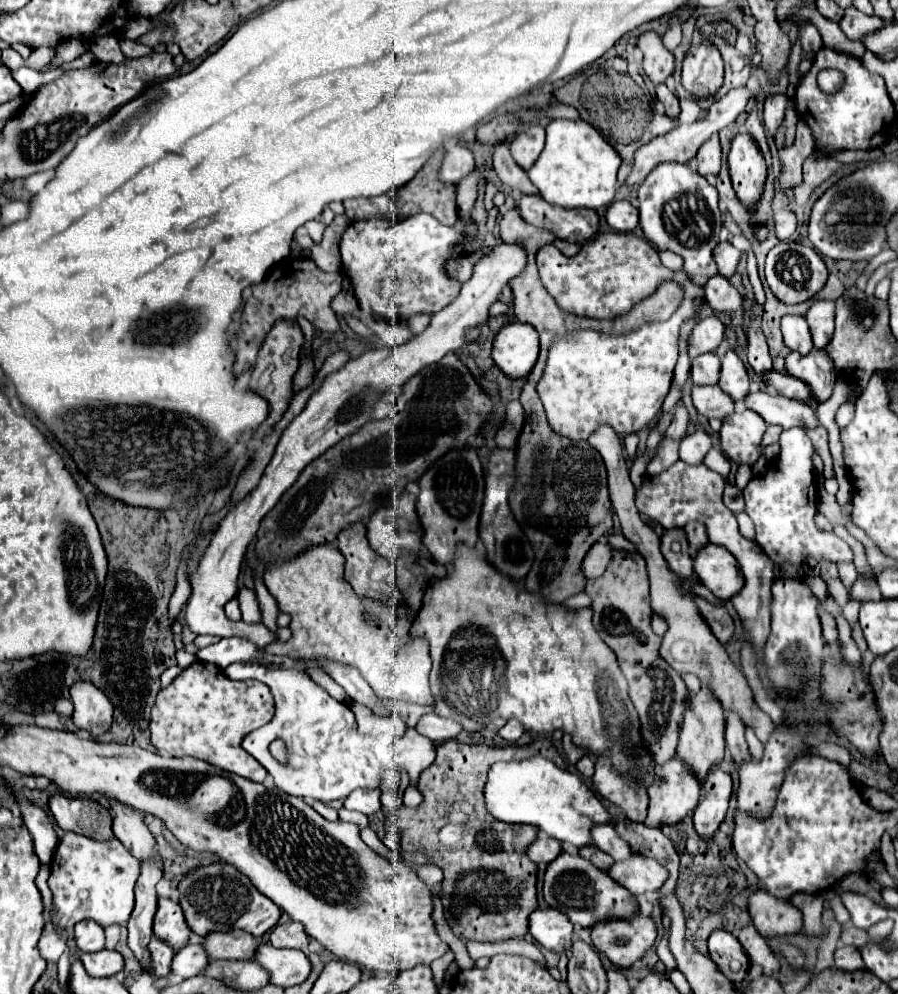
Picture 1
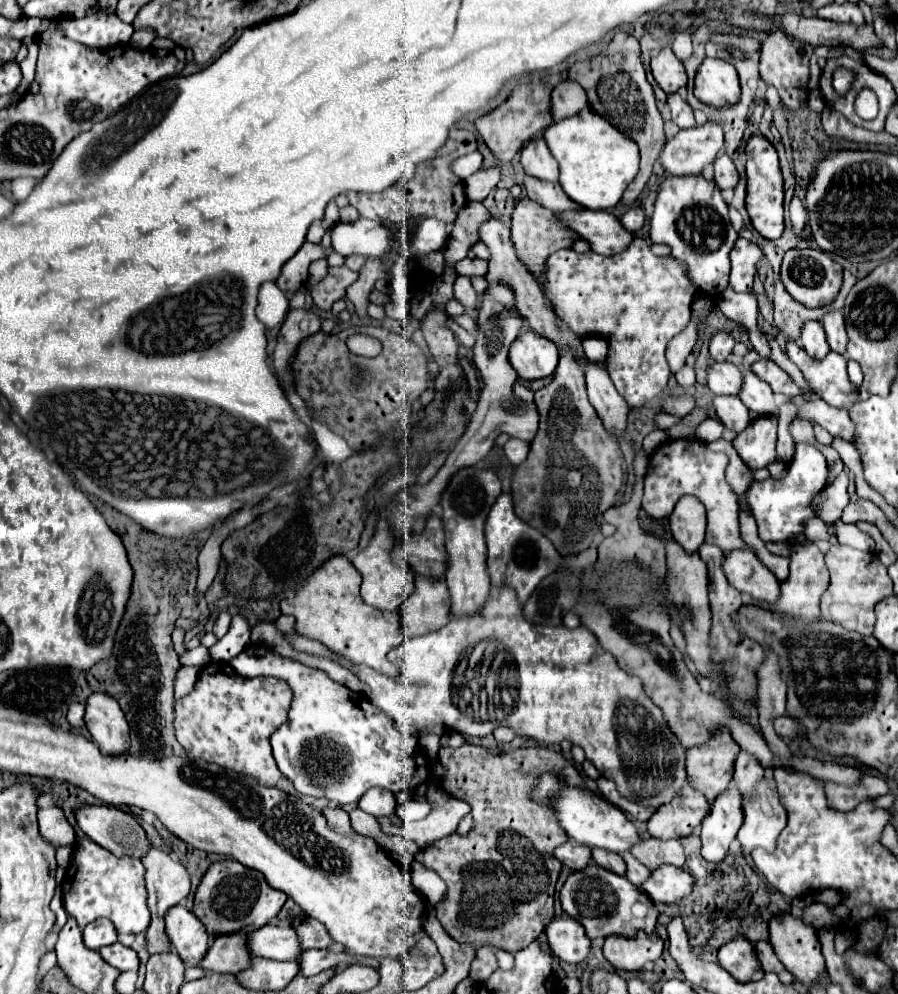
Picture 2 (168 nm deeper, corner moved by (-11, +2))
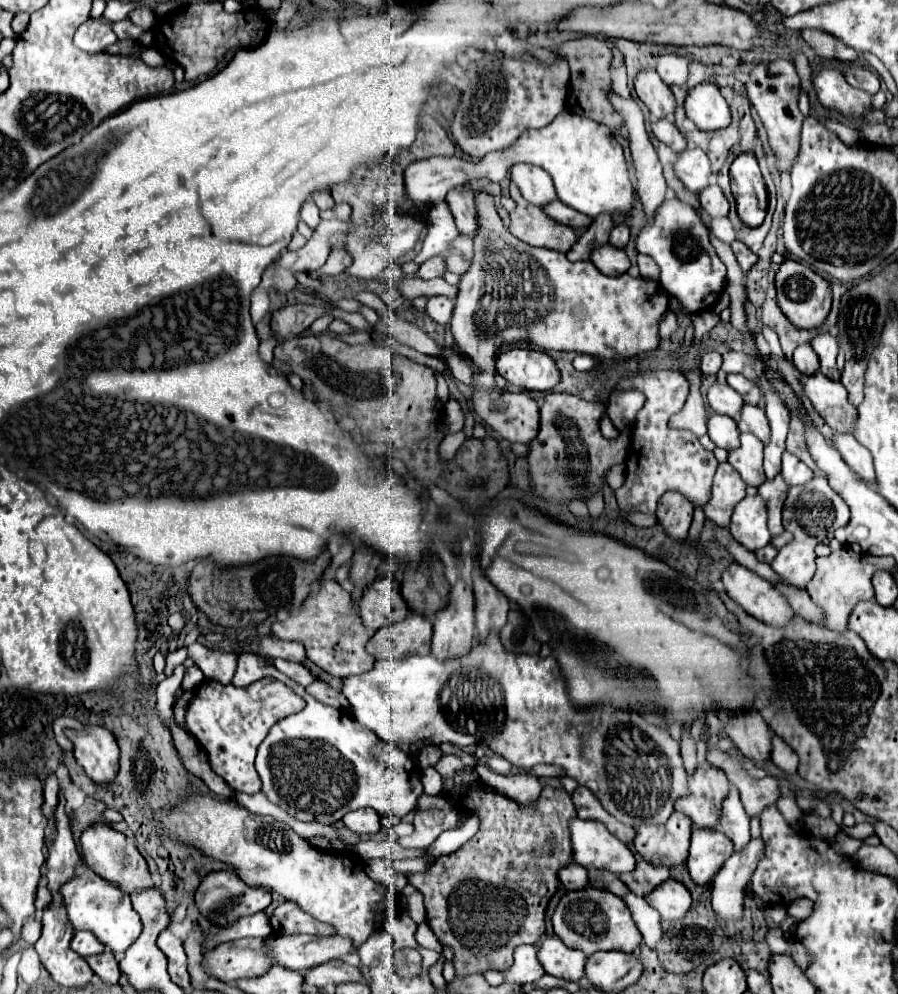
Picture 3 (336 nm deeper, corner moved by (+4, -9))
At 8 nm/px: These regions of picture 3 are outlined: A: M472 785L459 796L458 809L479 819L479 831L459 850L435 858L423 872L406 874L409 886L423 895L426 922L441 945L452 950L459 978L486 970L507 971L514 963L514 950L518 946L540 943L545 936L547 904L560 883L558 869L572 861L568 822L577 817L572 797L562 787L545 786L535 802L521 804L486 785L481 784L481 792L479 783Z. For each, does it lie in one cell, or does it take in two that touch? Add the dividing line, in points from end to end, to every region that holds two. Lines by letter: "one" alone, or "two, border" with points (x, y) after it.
A: one

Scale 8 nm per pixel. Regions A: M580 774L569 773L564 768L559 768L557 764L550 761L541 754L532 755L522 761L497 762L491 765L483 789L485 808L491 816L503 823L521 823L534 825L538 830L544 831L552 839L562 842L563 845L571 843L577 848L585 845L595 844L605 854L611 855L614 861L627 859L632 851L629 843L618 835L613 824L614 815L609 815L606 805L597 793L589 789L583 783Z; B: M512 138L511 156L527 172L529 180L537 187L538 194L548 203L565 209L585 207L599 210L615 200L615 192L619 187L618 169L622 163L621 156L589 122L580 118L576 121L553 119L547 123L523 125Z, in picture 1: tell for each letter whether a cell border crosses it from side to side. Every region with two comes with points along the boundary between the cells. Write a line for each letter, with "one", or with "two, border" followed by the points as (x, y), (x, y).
A: two, border (612, 821), (598, 822), (589, 831), (592, 843)
B: two, border (545, 123), (544, 145), (536, 160), (527, 171)

